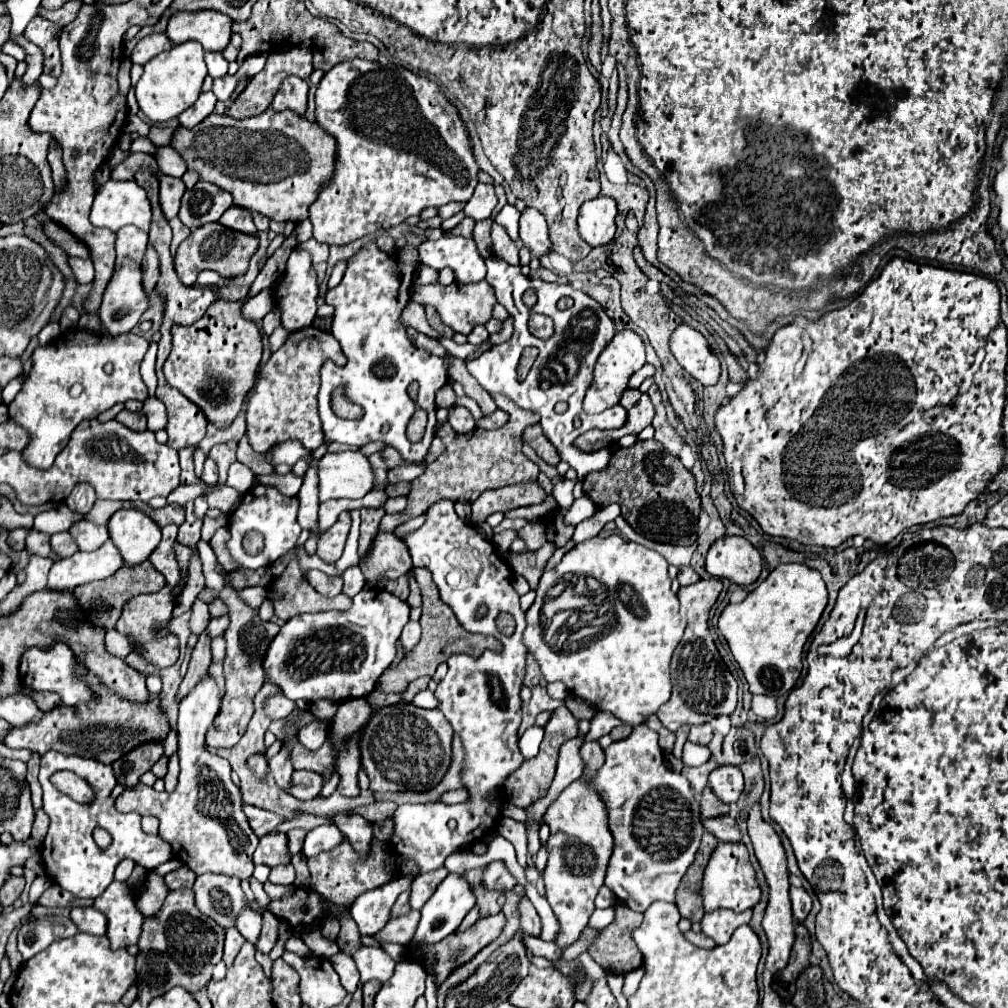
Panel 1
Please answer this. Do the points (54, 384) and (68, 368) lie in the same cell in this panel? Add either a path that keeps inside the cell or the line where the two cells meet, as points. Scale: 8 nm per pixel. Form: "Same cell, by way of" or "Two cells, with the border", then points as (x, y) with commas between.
Same cell, by way of (51, 387), (45, 381)

